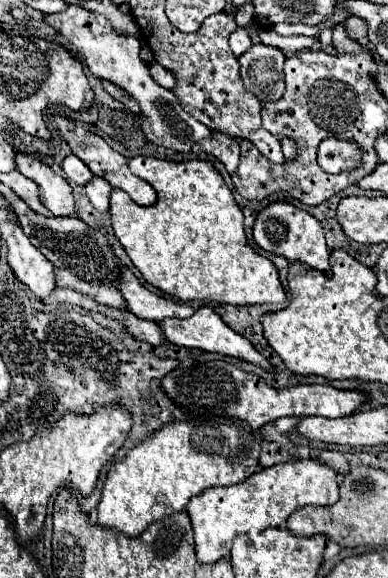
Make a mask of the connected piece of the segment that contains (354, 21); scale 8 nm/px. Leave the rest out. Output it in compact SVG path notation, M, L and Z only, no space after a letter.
M347 17L347 19L343 19L341 23L345 25L347 35L349 35L351 39L355 39L355 41L359 41L359 39L363 39L363 37L367 35L367 25L365 25L365 21L361 21L359 17Z

